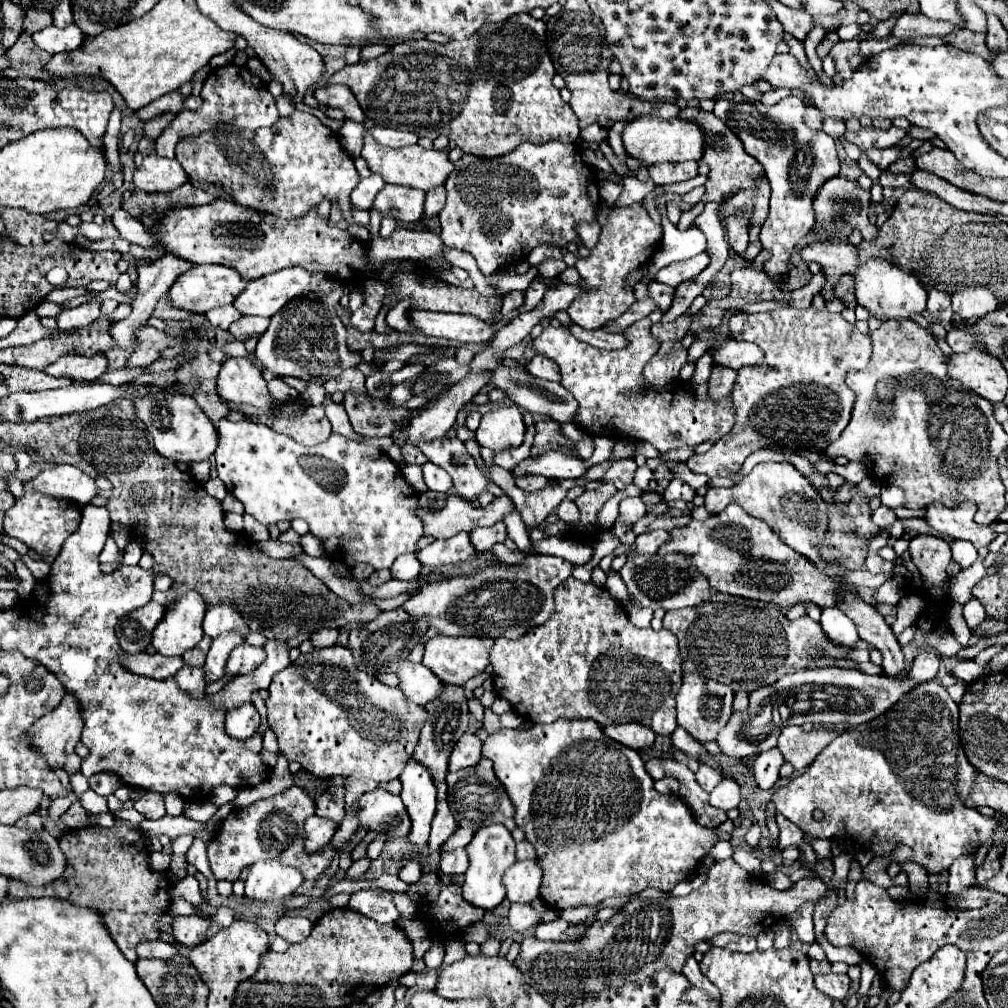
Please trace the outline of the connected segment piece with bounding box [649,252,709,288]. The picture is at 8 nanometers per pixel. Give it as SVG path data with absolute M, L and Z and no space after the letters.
M705 252L689 258L689 260L681 260L681 262L673 262L665 268L661 268L657 274L649 276L651 280L657 280L661 284L667 284L667 286L679 286L681 282L697 276L705 266L709 264L709 256Z

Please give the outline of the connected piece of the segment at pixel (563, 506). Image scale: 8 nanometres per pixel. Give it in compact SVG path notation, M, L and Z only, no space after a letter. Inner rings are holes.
M563 500L553 514L559 516L559 520L563 520L563 522L567 522L567 524L573 524L573 522L579 520L579 508L577 508L575 502L571 502L571 500Z

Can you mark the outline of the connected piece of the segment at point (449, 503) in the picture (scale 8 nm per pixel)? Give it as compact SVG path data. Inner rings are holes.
M427 490L419 496L419 504L421 504L421 518L425 518L425 536L435 536L435 538L451 538L459 532L471 532L477 526L493 526L515 510L515 504L507 494L495 496L495 500L487 508L483 508L483 506L473 506L471 502L455 494L445 496L441 492Z

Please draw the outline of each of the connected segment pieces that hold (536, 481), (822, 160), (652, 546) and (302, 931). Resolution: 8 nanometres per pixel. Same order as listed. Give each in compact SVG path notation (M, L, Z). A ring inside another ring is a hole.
M519 476L515 478L515 484L525 492L537 492L543 490L549 484L549 480L545 480L543 476Z
M797 96L779 100L775 106L763 106L745 98L719 98L713 114L721 118L745 144L745 150L757 158L771 184L771 212L761 228L759 242L769 252L765 272L769 276L783 276L791 266L791 252L797 242L813 228L813 196L821 184L839 174L839 156L835 140L823 130L811 130L803 122L805 104Z
M653 530L653 532L645 532L645 534L639 534L635 538L635 544L633 544L633 552L635 554L655 554L659 550L659 546L663 542L669 540L669 532L667 530Z
M279 918L279 922L275 924L275 932L277 936L285 938L289 944L293 942L303 942L309 934L311 934L313 922L309 918Z

